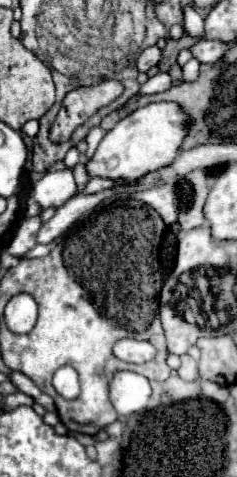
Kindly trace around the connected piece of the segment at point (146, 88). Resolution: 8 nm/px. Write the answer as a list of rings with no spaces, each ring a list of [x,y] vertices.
[[[167,72],[157,74],[153,78],[149,78],[137,92],[137,96],[149,96],[149,94],[157,94],[157,92],[165,92],[171,88],[171,78]]]

